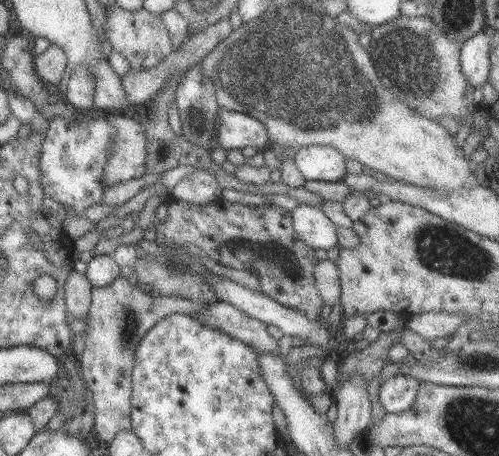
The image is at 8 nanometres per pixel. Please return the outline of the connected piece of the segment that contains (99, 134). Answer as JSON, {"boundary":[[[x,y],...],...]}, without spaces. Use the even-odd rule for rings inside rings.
{"boundary":[[[110,111],[91,113],[92,118],[80,123],[70,123],[60,116],[49,120],[37,160],[39,185],[46,197],[70,206],[73,212],[83,214],[93,204],[101,204],[105,188],[101,181],[107,161],[107,150],[115,137],[116,129],[110,124]]]}

